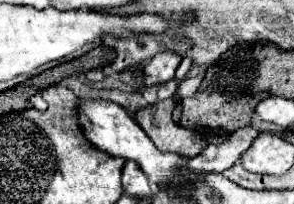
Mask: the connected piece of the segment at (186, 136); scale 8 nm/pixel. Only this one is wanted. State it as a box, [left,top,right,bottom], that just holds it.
[134,99,208,157]

